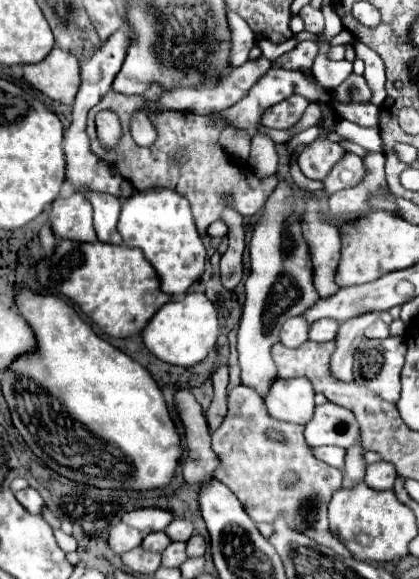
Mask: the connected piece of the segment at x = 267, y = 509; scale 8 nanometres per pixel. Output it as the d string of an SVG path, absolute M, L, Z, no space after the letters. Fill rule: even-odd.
M237 385L229 391L229 413L223 425L213 433L211 449L219 457L215 479L225 483L237 495L243 509L255 523L273 523L277 513L285 513L291 527L351 559L353 555L349 555L345 545L333 537L327 523L327 505L333 491L341 487L343 473L341 469L315 459L305 445L301 425L273 419L261 397L251 387ZM267 427L285 433L287 443L273 443L267 439Z

